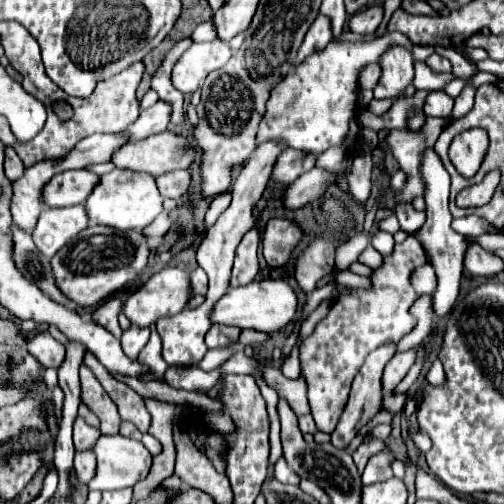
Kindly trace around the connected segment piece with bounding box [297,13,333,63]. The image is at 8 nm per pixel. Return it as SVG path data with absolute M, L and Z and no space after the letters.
M319 13L319 17L313 21L311 29L305 35L305 41L303 41L303 45L299 49L299 55L297 55L297 63L303 61L309 53L313 53L317 49L323 49L331 41L331 37L333 37L333 33L331 33L331 21L329 21L329 17Z

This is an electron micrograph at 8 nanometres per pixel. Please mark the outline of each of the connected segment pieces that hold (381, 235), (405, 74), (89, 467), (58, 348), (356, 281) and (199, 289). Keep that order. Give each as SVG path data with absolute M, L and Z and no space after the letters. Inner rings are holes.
M379 231L371 237L371 245L373 245L381 255L389 255L389 253L393 251L395 241L392 234Z
M393 45L381 55L379 67L381 67L381 79L373 89L373 95L377 99L387 97L393 99L413 81L413 55L409 49Z
M75 453L75 473L81 483L89 483L95 475L95 455L91 453Z
M39 331L29 337L27 349L43 367L59 367L65 357L65 347L55 341L47 331Z
M339 272L336 276L336 281L349 288L367 289L371 286L371 280L367 276L359 276L352 272Z
M197 267L191 273L191 293L201 293L201 295L207 293L207 275L201 267Z

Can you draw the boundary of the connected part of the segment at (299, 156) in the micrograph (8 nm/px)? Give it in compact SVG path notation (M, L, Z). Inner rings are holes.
M287 149L283 153L279 153L273 171L271 171L271 179L279 181L279 183L293 183L301 173L307 173L315 167L315 157L301 153L301 151L293 151Z

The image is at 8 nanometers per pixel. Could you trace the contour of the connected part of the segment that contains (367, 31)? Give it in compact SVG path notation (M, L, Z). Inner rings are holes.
M381 5L367 7L349 19L349 31L357 33L357 35L371 35L379 27L381 19L383 19L383 7Z

